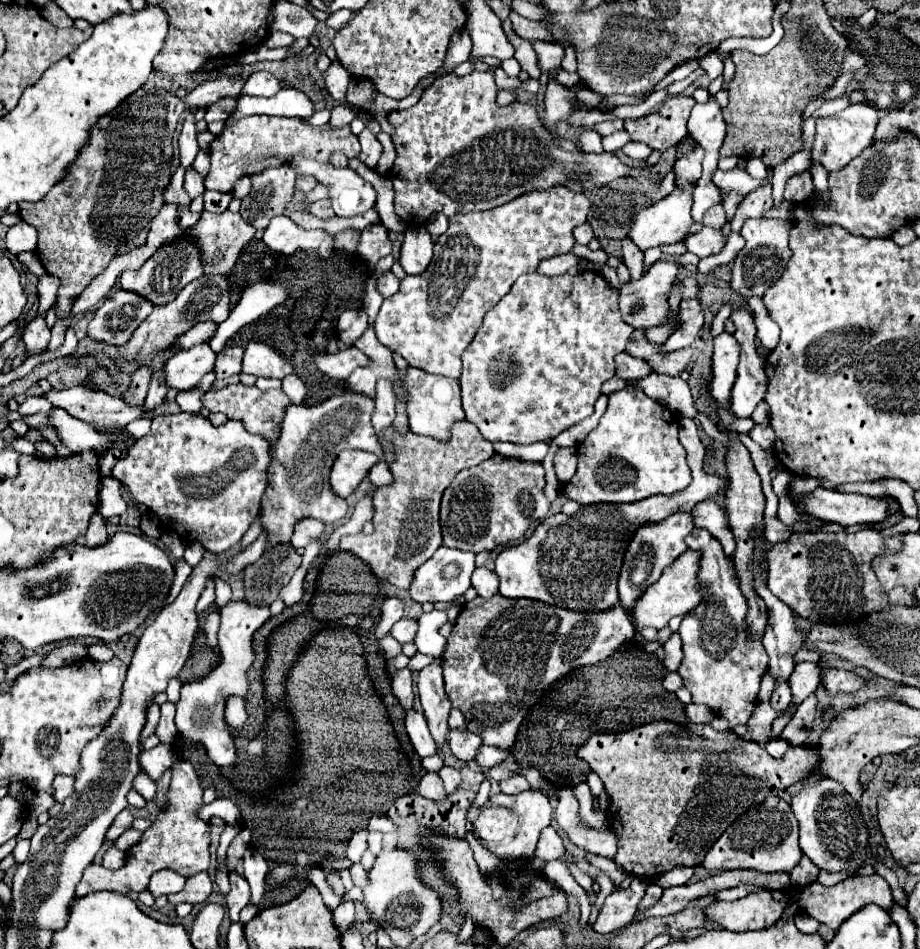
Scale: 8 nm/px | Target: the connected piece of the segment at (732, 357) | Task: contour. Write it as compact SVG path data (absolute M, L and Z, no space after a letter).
M722 333L714 339L714 355L712 355L712 387L710 395L718 403L720 409L728 407L730 389L736 379L736 367L740 357L740 345L734 335Z

